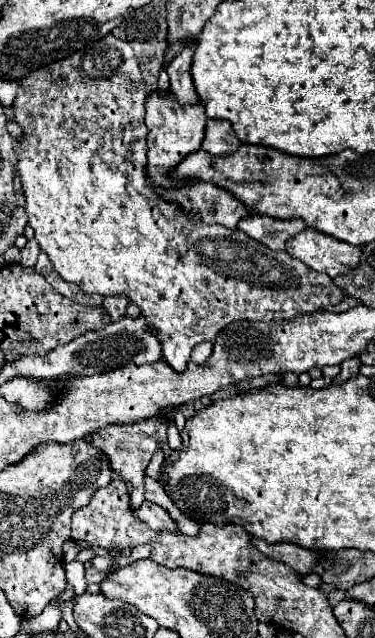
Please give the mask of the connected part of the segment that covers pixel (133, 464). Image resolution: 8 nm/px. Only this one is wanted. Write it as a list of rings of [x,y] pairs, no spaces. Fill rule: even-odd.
[[[160,415],[160,419],[142,419],[136,423],[114,423],[114,425],[106,425],[102,429],[92,431],[90,435],[86,435],[84,439],[88,439],[96,449],[100,449],[110,463],[110,469],[114,473],[118,473],[124,481],[128,481],[134,489],[130,493],[130,503],[132,509],[136,509],[136,505],[140,505],[144,501],[144,471],[152,459],[152,455],[162,449],[162,445],[166,443],[166,429],[168,423],[172,423],[170,417]]]

